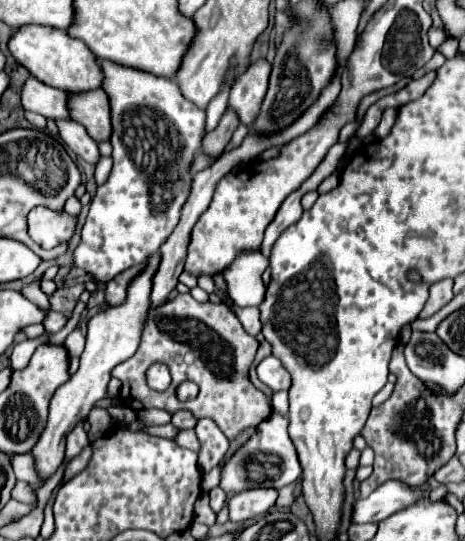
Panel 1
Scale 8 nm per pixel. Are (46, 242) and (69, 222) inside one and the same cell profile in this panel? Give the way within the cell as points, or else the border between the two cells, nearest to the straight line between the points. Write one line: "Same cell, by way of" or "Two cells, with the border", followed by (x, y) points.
Same cell, by way of (47, 240)

